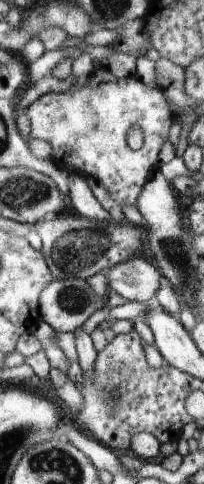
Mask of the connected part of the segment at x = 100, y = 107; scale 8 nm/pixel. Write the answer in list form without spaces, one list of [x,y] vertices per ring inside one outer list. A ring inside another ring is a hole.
[[[103,67],[89,75],[87,84],[76,92],[48,92],[38,98],[27,110],[32,120],[29,140],[44,140],[53,150],[53,162],[63,167],[64,164],[78,168],[87,176],[95,177],[111,193],[113,200],[121,204],[134,206],[137,210],[139,197],[147,184],[151,172],[157,167],[161,154],[162,142],[170,138],[170,130],[174,125],[174,114],[165,94],[157,87],[149,86],[138,76],[116,77],[109,69]],[[133,129],[144,131],[144,145],[137,151],[129,146],[129,133]]]

